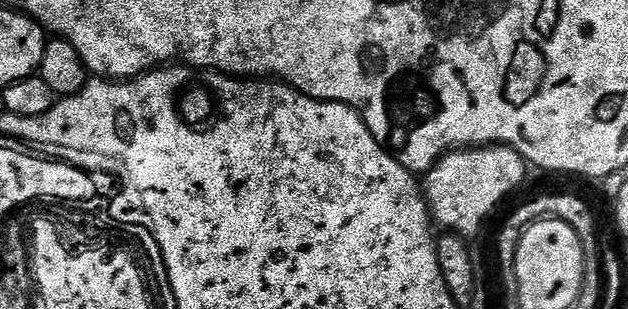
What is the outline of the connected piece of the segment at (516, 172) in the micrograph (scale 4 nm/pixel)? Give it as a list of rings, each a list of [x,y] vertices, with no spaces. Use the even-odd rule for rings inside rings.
[[[484,145],[445,153],[424,177],[424,196],[431,218],[439,226],[442,224],[443,230],[473,238],[482,220],[525,179],[526,169],[527,161],[506,145]]]

